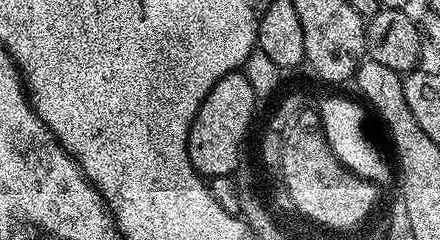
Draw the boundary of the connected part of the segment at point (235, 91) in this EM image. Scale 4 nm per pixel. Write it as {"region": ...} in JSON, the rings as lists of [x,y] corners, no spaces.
{"region":[[[244,72],[228,73],[211,87],[189,128],[187,151],[195,171],[206,179],[236,174],[237,160],[253,121],[253,108],[259,104],[255,90],[247,83]]]}

